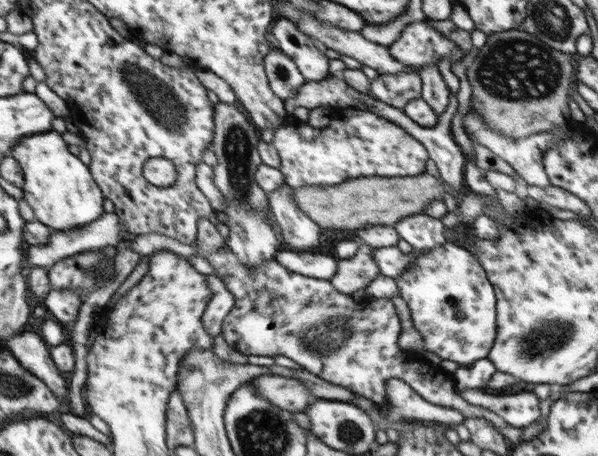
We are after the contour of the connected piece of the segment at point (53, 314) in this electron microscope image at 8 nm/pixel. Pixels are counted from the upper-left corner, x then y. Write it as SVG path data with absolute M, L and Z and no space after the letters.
M51 289L44 301L49 317L63 326L77 321L81 305L82 299L70 289Z

